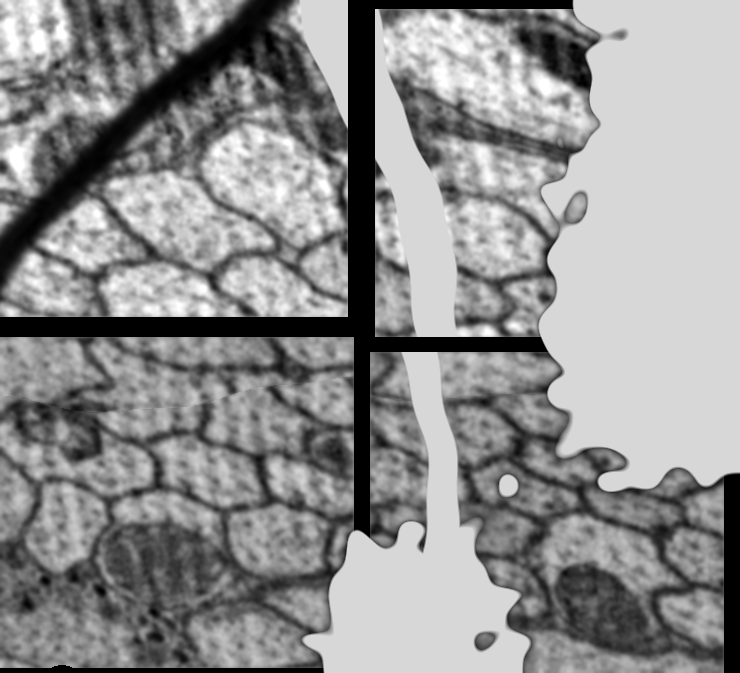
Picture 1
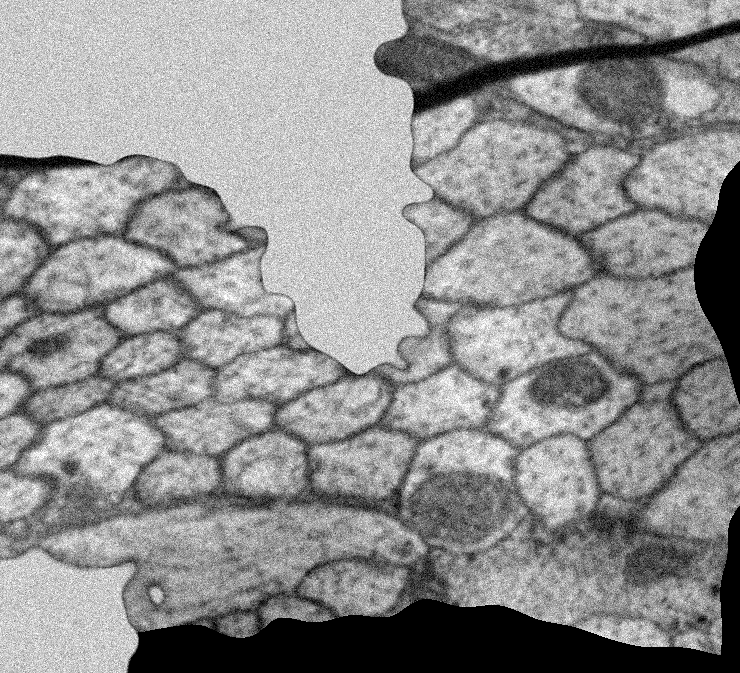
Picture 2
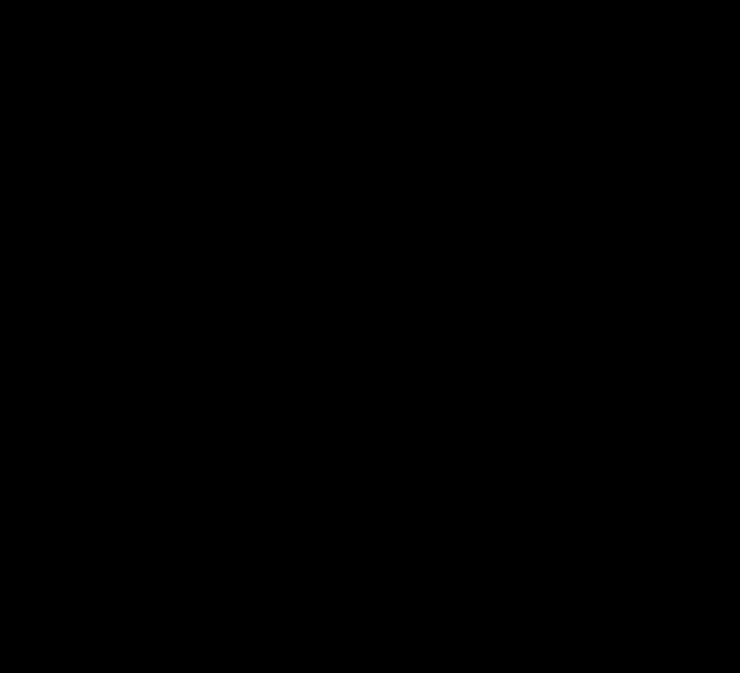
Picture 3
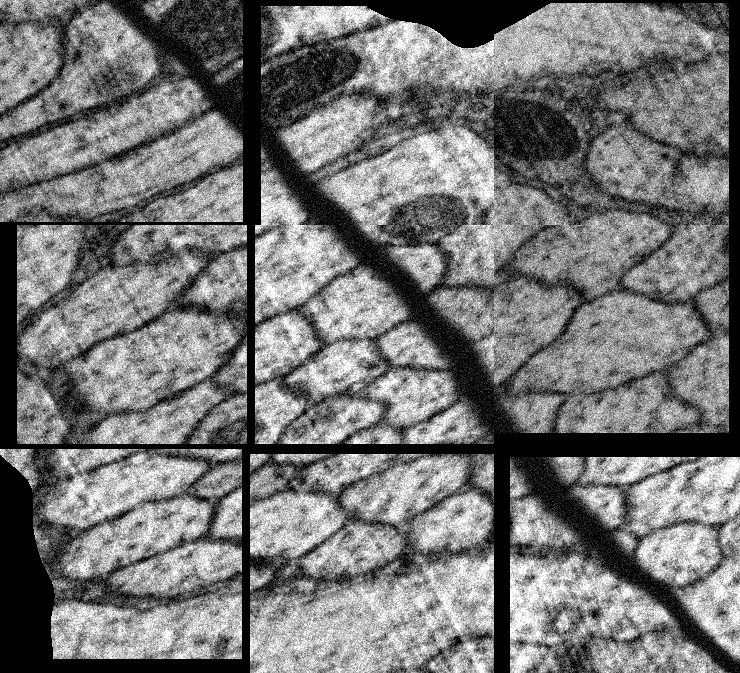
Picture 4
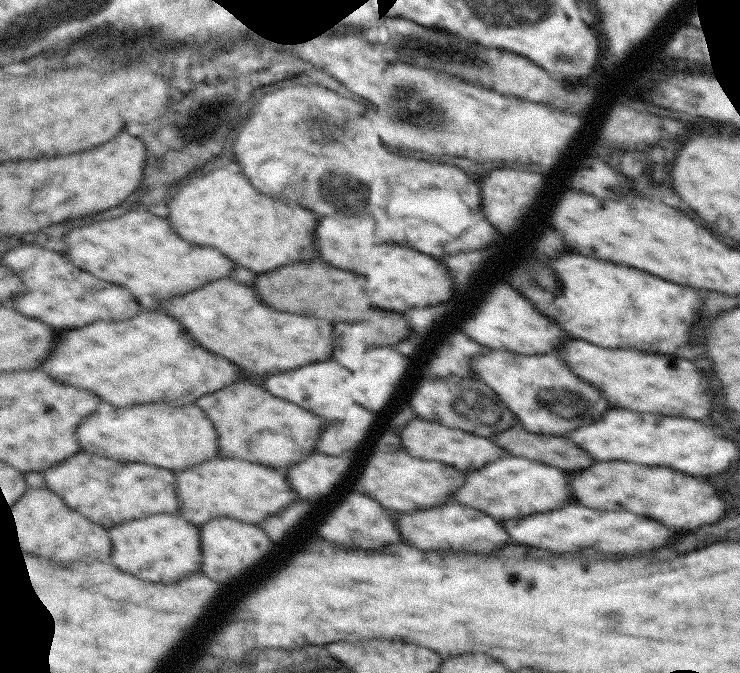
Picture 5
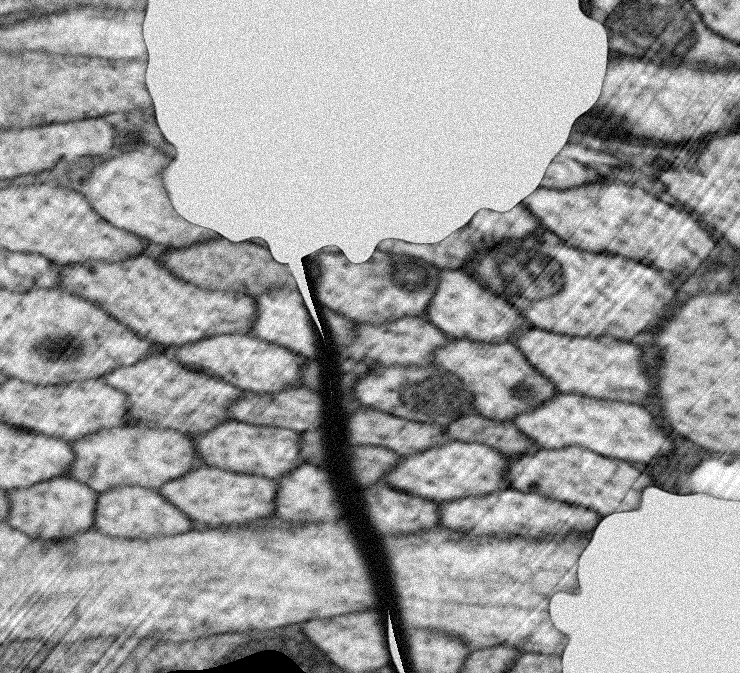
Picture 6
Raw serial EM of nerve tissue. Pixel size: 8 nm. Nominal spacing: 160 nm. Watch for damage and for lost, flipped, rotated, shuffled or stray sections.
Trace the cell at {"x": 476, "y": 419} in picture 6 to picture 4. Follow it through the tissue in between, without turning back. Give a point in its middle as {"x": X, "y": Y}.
{"x": 226, "y": 477}

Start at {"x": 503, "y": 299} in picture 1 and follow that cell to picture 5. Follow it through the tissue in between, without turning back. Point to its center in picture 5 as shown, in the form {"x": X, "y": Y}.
{"x": 316, "y": 289}

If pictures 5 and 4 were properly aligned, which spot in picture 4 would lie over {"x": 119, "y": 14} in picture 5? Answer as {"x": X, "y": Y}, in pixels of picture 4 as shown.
{"x": 599, "y": 12}

